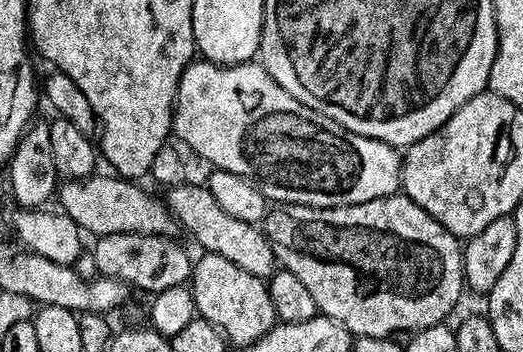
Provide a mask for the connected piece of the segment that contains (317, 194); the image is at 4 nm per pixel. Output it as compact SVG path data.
M203 59L193 60L192 64L186 67L182 79L178 83L176 92L176 108L172 111L172 133L180 136L198 156L204 161L209 161L209 166L225 169L239 177L245 177L248 181L255 184L257 189L262 191L265 199L272 203L283 203L285 205L309 205L315 209L333 209L343 205L357 205L373 201L379 197L391 197L401 188L400 167L402 157L393 146L388 145L385 141L379 141L373 137L363 137L306 107L290 91L286 91L279 85L273 77L265 71L263 65L259 63L245 63L242 65L215 65L213 61Z

